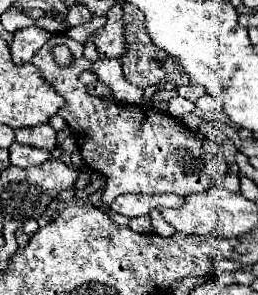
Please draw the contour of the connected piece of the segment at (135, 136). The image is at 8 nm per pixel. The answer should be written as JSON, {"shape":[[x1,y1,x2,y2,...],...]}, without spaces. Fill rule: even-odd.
{"shape":[[51,35,51,39,31,59,47,83,51,83,67,101,65,111,59,115,67,121,77,147,83,157,83,165,91,173,99,173,107,179,101,201,109,209,115,197,123,193,175,193,191,195,207,191,223,175,229,173,229,165,223,155,213,155,203,149,203,141,193,135,183,123,165,111,155,111,153,105,117,103,111,99,95,97,87,91,87,85,79,81,79,75,91,69,93,61,83,55,83,45,71,41,67,35],[67,45,75,61,69,67,57,67,49,55,49,47]]}

